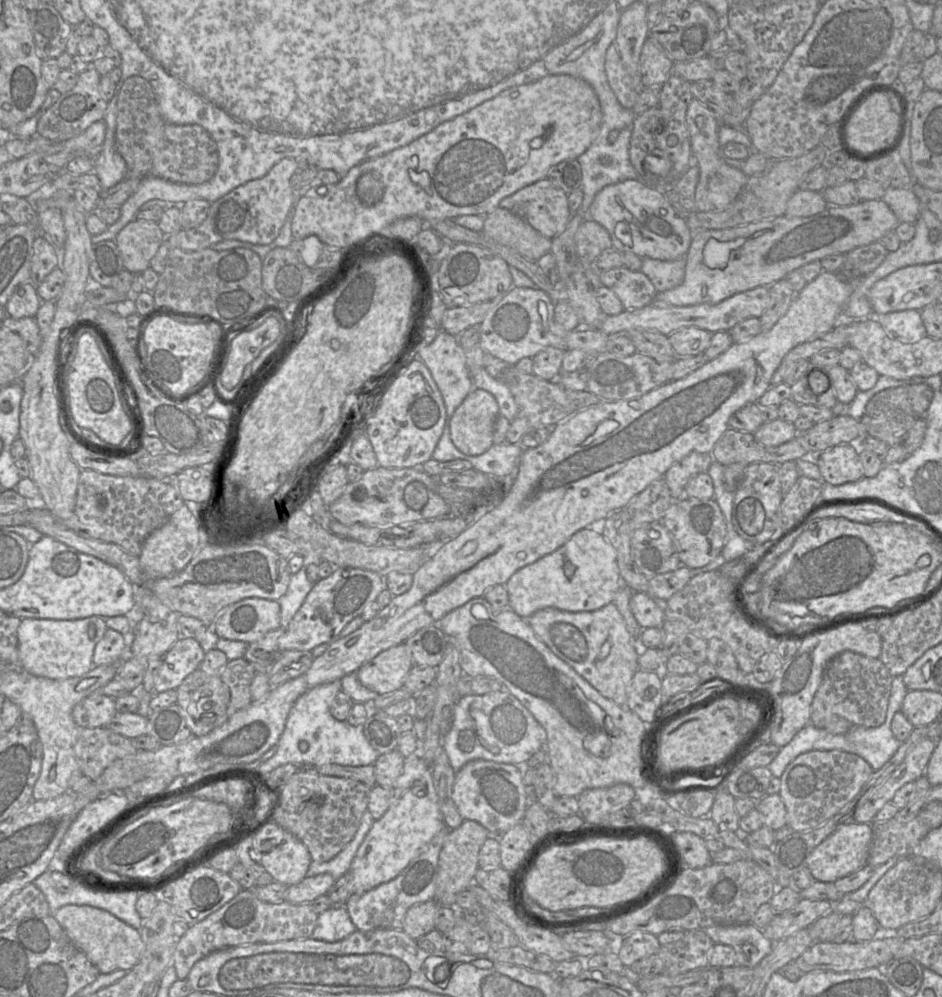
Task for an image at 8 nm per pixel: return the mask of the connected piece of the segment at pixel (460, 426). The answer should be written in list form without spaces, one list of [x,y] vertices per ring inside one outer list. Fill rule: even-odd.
[[[474,387],[450,419],[450,438],[455,447],[467,455],[487,451],[493,445],[493,427],[498,415],[494,396]]]

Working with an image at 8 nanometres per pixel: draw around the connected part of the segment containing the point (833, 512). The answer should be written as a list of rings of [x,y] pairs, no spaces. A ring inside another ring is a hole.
[[[872,504],[851,506],[823,507],[809,515],[811,519],[846,518],[862,524],[891,524],[902,523],[916,527],[916,523],[892,511]]]

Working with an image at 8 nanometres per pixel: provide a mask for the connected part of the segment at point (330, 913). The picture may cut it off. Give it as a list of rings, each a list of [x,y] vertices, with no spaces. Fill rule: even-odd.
[[[344,905],[332,906],[318,914],[311,938],[324,942],[338,942],[356,931]]]

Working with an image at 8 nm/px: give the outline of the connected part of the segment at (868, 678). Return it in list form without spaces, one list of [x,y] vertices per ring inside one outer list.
[[[844,651],[827,665],[822,682],[811,705],[811,724],[825,728],[833,719],[842,717],[852,725],[878,727],[886,720],[893,676],[879,658]]]

